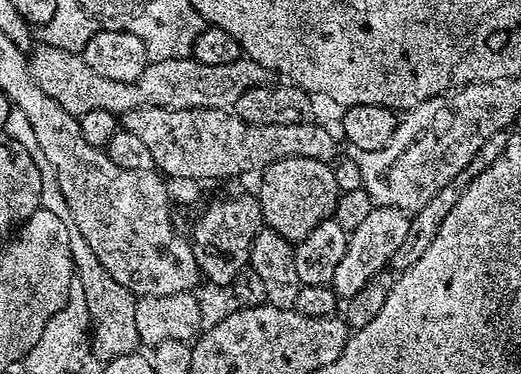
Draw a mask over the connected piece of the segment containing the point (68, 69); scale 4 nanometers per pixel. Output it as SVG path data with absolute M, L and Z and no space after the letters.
M40 43L33 53L30 53L30 68L36 85L50 99L54 99L66 111L70 111L77 119L84 112L95 111L99 108L102 111L112 112L115 115L123 115L126 111L138 107L162 107L163 109L227 109L231 110L250 91L259 85L269 84L270 74L266 67L254 63L246 56L241 56L234 63L198 63L191 57L182 59L166 59L165 61L152 61L138 79L130 83L118 83L118 79L102 79L84 62L79 52L70 49L59 49L47 43Z

